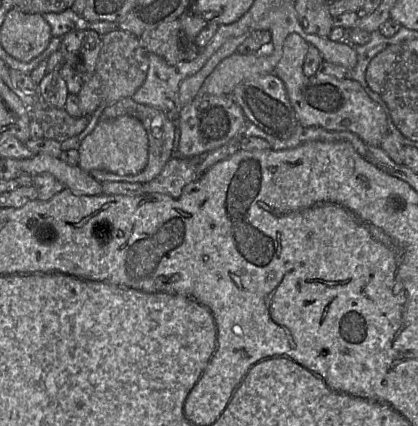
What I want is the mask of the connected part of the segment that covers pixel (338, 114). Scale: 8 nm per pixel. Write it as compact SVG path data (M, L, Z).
M289 34L284 41L282 57L274 70L285 85L298 122L303 127L317 126L329 131L349 131L368 145L380 146L383 138L389 133L382 107L350 77L337 79L320 74L307 77L303 73L303 64L308 50L309 44L299 34Z

